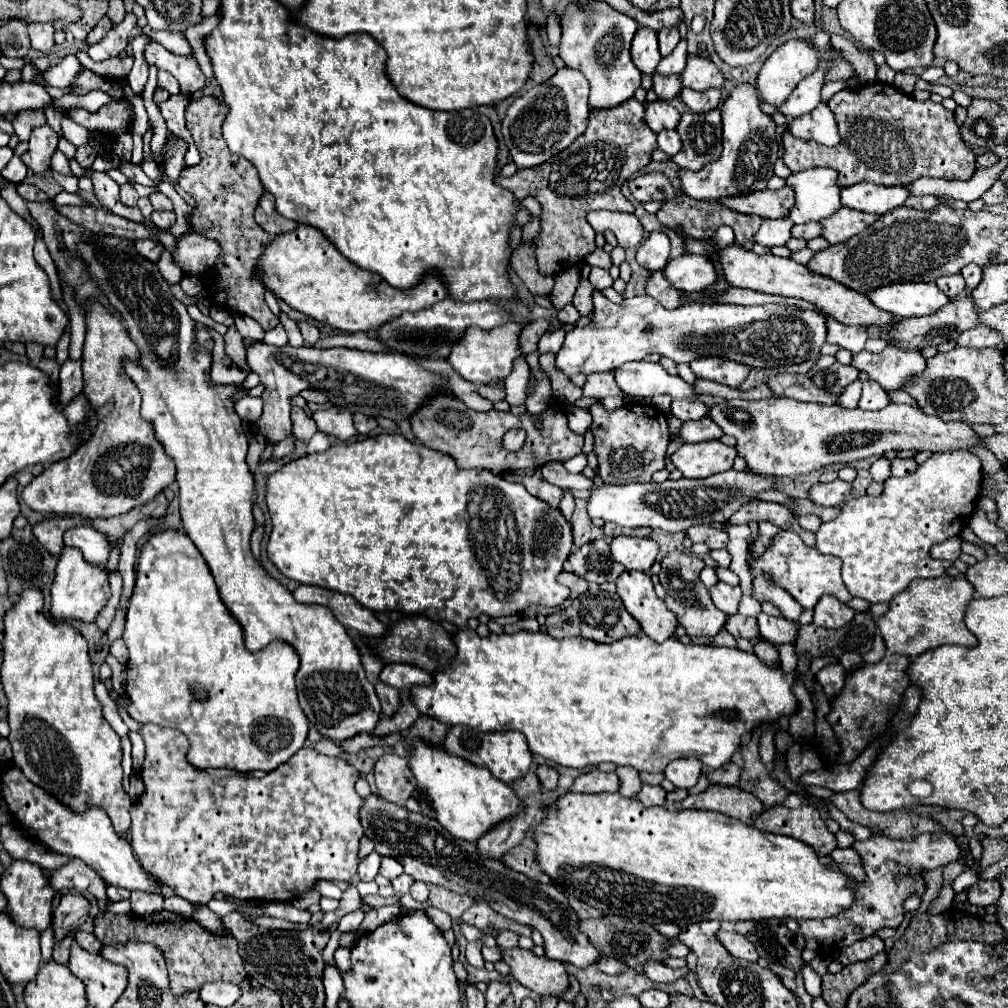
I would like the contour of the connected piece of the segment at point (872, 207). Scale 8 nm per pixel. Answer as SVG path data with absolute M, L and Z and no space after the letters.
M860 182L848 188L842 188L842 206L870 212L870 214L884 214L890 212L896 206L902 206L908 198L908 190L904 186L882 186L882 184L870 184Z

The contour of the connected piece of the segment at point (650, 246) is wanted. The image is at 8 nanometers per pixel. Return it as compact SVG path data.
M652 232L636 250L636 262L646 270L662 270L670 260L670 240L664 232Z

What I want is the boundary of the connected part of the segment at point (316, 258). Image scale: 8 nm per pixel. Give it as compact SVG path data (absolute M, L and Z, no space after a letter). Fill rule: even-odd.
M300 224L294 232L276 236L264 248L254 272L260 276L264 288L284 300L290 308L350 334L378 330L380 324L402 312L418 312L448 298L448 290L438 276L426 276L410 290L392 288L378 274L354 266L320 230L306 224Z

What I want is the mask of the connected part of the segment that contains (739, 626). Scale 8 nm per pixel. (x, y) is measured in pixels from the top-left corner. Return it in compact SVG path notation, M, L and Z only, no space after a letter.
M742 614L728 616L728 620L726 620L726 630L728 630L734 638L754 640L754 638L760 636L760 632L758 632L758 624L756 624L756 618L746 618L746 616L742 616Z

